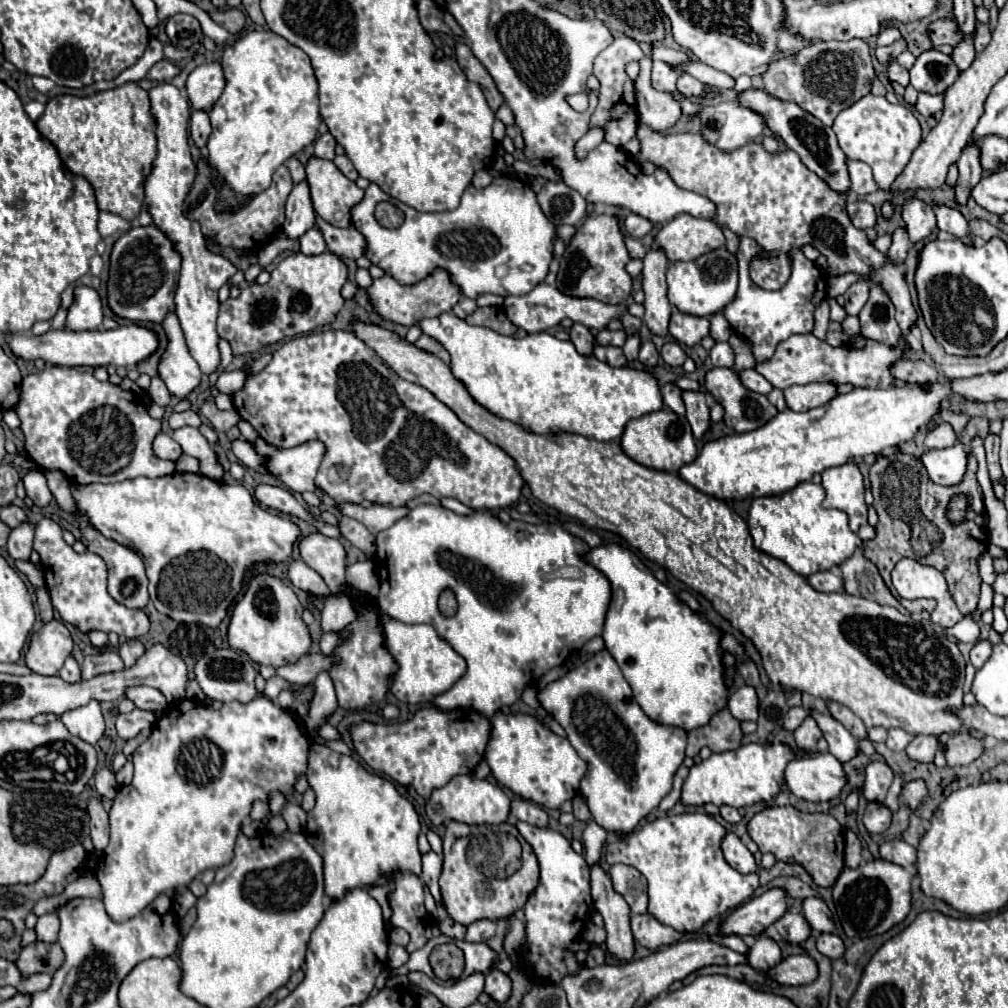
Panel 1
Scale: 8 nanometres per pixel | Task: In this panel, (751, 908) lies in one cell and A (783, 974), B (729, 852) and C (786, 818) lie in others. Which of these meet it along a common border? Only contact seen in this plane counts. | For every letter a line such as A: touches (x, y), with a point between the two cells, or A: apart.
A: apart
B: apart
C: apart

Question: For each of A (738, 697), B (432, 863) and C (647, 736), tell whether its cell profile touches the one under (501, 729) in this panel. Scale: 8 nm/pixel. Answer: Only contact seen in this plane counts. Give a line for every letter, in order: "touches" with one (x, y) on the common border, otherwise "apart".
A: apart
B: apart
C: touches (582, 759)

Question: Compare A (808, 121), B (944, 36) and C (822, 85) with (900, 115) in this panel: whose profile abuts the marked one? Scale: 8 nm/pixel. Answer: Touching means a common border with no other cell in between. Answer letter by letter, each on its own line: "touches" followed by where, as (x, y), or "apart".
A: touches (838, 143)
B: apart
C: touches (848, 107)

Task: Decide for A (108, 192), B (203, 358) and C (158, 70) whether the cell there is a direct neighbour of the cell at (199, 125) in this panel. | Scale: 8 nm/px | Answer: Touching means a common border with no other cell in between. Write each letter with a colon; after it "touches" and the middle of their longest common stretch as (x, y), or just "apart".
A: apart
B: touches (189, 119)
C: apart

